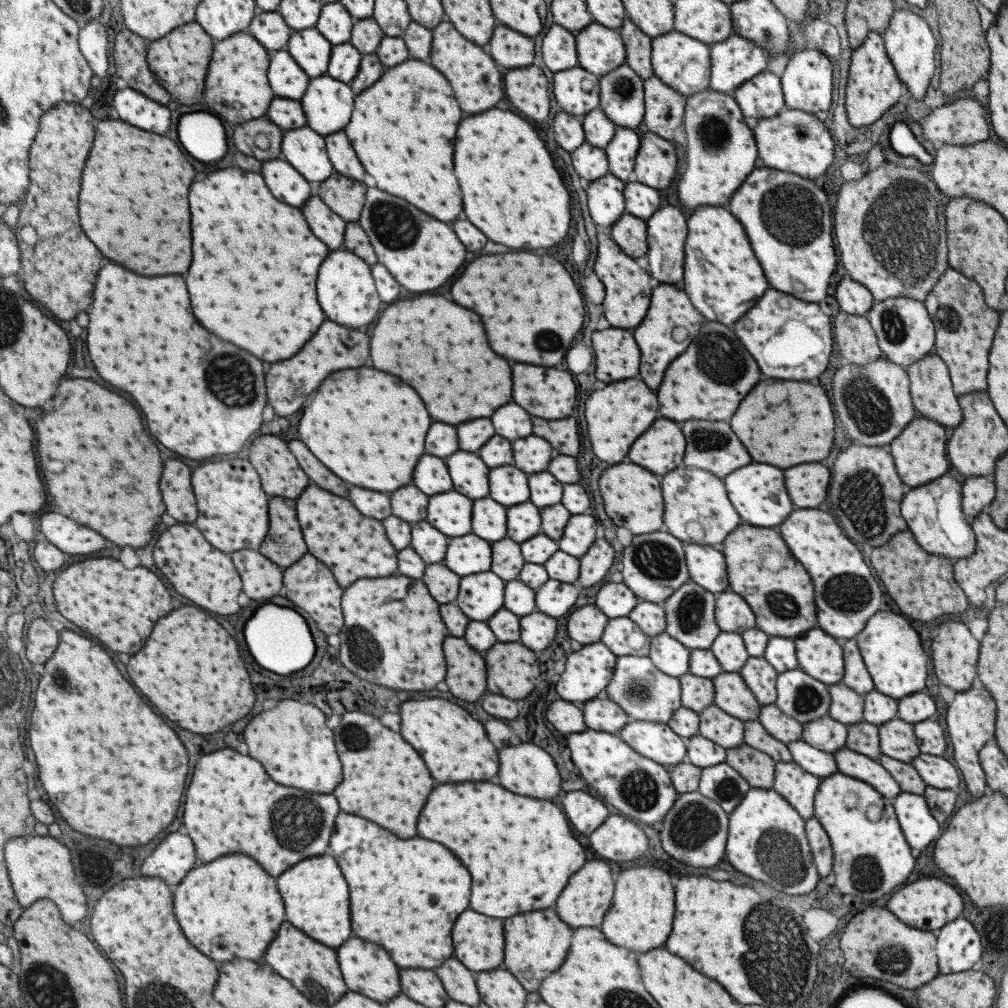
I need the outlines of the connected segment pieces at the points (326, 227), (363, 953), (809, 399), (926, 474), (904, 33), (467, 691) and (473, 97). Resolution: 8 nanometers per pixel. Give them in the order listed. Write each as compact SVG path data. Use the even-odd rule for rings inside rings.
M309 196L307 202L301 206L301 212L313 236L319 238L329 250L337 250L339 246L342 246L346 222L331 212L318 196Z
M349 938L335 952L337 952L339 970L349 990L359 992L375 1002L385 1002L395 994L399 994L399 968L391 962L387 952L381 950L377 944L369 944L359 938Z
M769 378L757 382L729 418L729 426L755 462L773 464L777 468L819 462L833 446L833 410L829 398L819 386L807 382L771 382Z
M917 415L887 445L889 454L894 460L894 469L897 476L907 488L915 488L922 484L927 484L948 473L949 462L945 452L948 437L948 430L940 424Z
M895 12L883 30L881 39L884 44L885 53L895 69L896 77L899 82L905 84L905 89L915 100L921 100L925 89L929 84L929 78L935 74L935 48L937 40L929 30L929 26L924 19L913 12Z
M453 636L443 640L443 654L447 660L447 688L451 688L453 696L465 702L475 702L485 692L483 658L461 638Z
M447 20L439 21L439 25L432 29L431 35L431 54L429 54L431 64L449 80L455 100L459 102L459 108L469 114L493 108L501 100L503 88L491 56L487 56L479 46L465 40L461 34L457 34L457 29Z

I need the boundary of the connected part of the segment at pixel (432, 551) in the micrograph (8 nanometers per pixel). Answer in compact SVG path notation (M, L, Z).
M427 522L411 524L411 548L421 556L425 564L441 562L447 546L447 536L437 532Z

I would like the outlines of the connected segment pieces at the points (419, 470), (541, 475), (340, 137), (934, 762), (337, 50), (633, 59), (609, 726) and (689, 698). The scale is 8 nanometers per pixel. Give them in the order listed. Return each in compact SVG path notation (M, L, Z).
M423 454L413 471L413 484L427 496L451 490L451 480L443 460Z
M546 470L527 475L529 502L537 509L560 503L562 484Z
M343 132L331 133L324 136L324 145L327 148L326 153L332 168L335 168L339 174L349 176L353 180L361 180L365 182L365 186L371 186L373 180L363 172L363 166L357 162L355 152L349 144L349 140L345 138Z
M919 753L911 762L911 766L919 772L921 780L931 788L945 790L959 784L959 773L947 760L940 756Z
M348 42L332 45L326 75L349 84L359 70L361 57L356 48Z
M625 17L619 28L620 38L625 47L625 62L642 81L653 76L650 63L650 41L635 24Z
M611 699L588 700L583 704L583 722L597 732L619 732L629 717Z
M687 672L677 680L680 682L680 706L699 714L712 704L714 686L711 679L693 676Z

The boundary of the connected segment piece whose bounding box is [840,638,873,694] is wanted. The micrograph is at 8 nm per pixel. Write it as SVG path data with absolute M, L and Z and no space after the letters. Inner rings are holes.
M847 640L843 646L843 662L844 673L840 680L847 688L851 688L853 692L857 694L865 694L869 690L873 690L873 684L871 684L871 678L861 662L861 656L859 656L859 650L855 646L855 640Z

